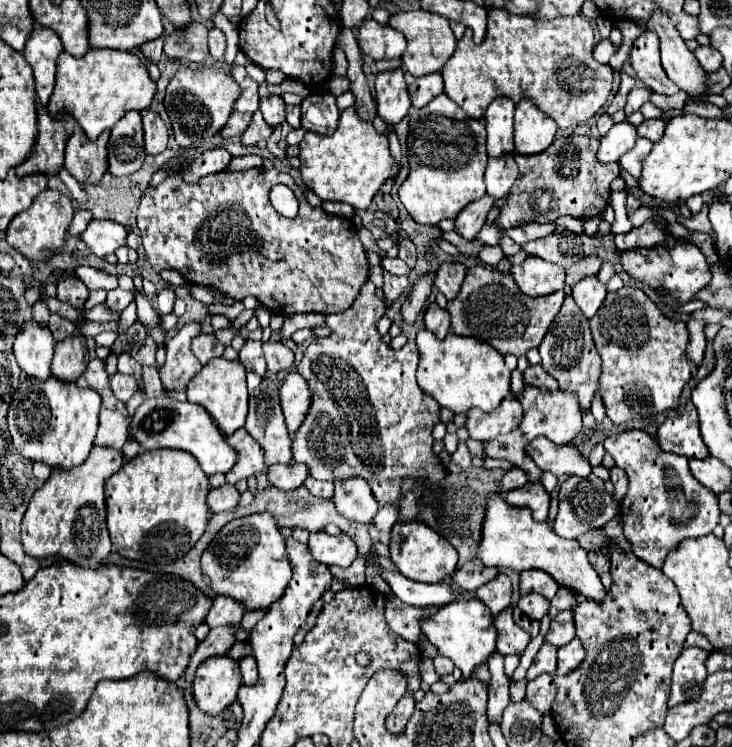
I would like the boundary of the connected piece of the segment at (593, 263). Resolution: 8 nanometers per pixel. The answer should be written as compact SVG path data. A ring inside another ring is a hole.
M592 254L592 256L584 256L580 258L574 266L570 266L566 270L566 284L568 286L574 286L578 280L582 280L584 276L592 276L592 274L598 274L602 266L602 258L598 254Z

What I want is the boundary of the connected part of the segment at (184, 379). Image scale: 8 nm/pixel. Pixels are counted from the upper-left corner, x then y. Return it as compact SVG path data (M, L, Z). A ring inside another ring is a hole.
M186 322L178 330L178 334L164 344L166 364L162 366L160 378L166 390L184 392L192 374L200 372L202 364L196 362L196 356L190 350L192 338L196 338L200 332L202 332L202 326L198 322Z

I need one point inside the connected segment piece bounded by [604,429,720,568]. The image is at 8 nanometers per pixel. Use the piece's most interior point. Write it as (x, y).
(664, 505)

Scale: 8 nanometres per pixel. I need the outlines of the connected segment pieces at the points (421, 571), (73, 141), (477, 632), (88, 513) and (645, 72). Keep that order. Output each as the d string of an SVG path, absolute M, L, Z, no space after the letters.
M418 520L396 522L392 526L390 558L396 564L396 568L400 570L400 574L404 574L410 580L426 582L426 584L442 582L446 576L450 576L456 570L456 562L458 562L458 554L456 554L454 546L446 538L436 534L430 526L426 526L424 522L418 522Z
M76 126L72 136L66 140L64 168L78 182L98 182L108 168L108 160L106 160L108 138L110 138L110 130L102 132L98 140L88 140L82 128Z
M460 598L436 614L424 618L422 622L424 636L438 648L438 652L454 662L456 668L462 670L464 678L470 678L476 666L488 662L488 658L496 652L498 630L494 628L494 620L490 610L478 598Z
M94 446L86 462L76 468L52 468L50 478L32 496L22 520L22 546L34 558L62 556L80 566L98 566L112 550L106 528L104 484L124 464L124 456L116 448Z
M652 32L642 34L634 42L632 54L630 54L630 64L636 70L638 78L650 90L664 94L664 96L672 96L680 90L676 84L672 84L670 78L666 78L664 68L660 66L660 48L658 48L656 34L652 34Z

